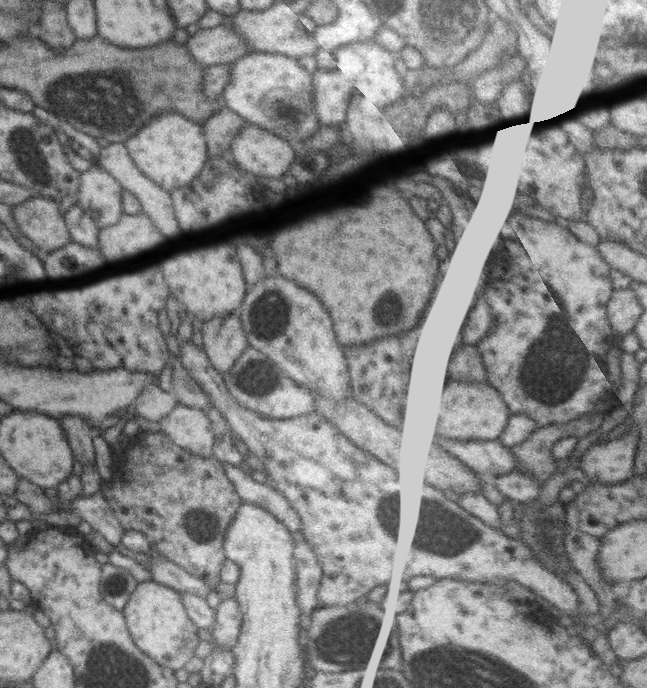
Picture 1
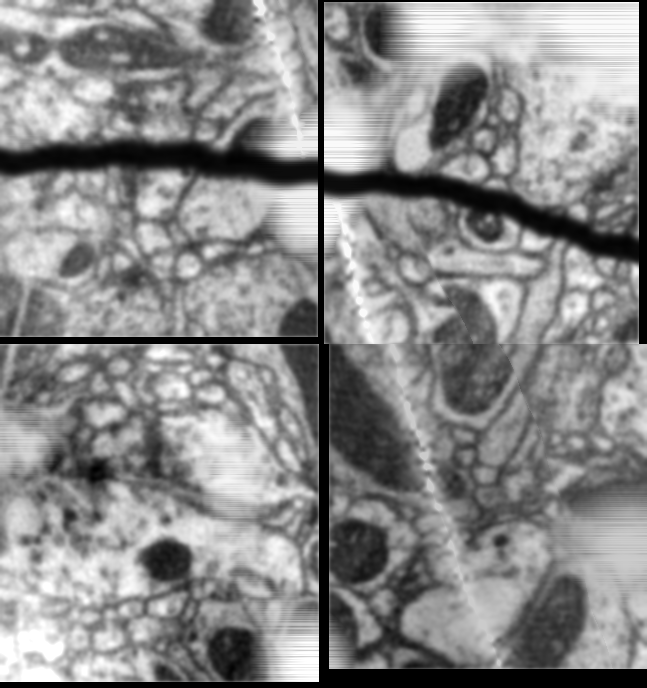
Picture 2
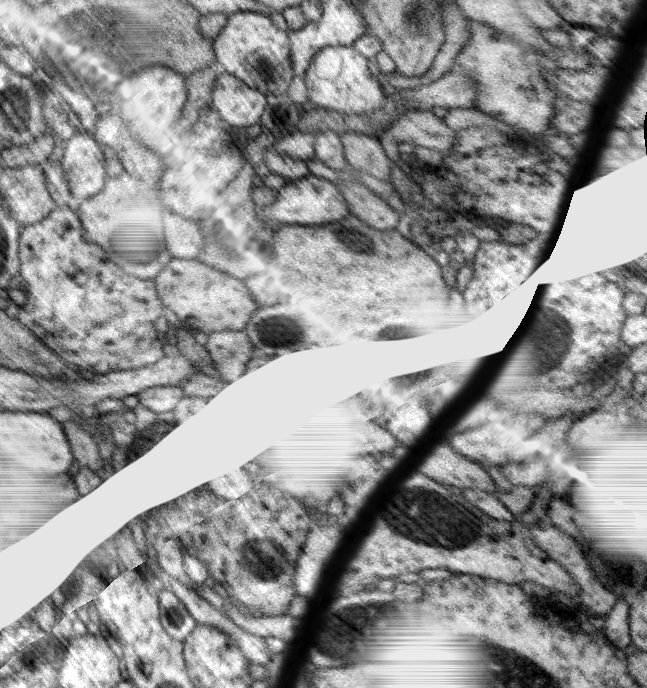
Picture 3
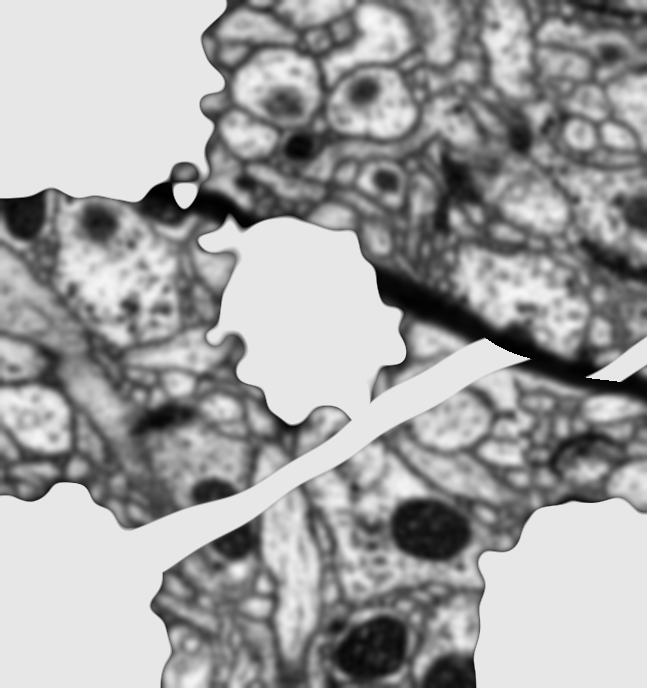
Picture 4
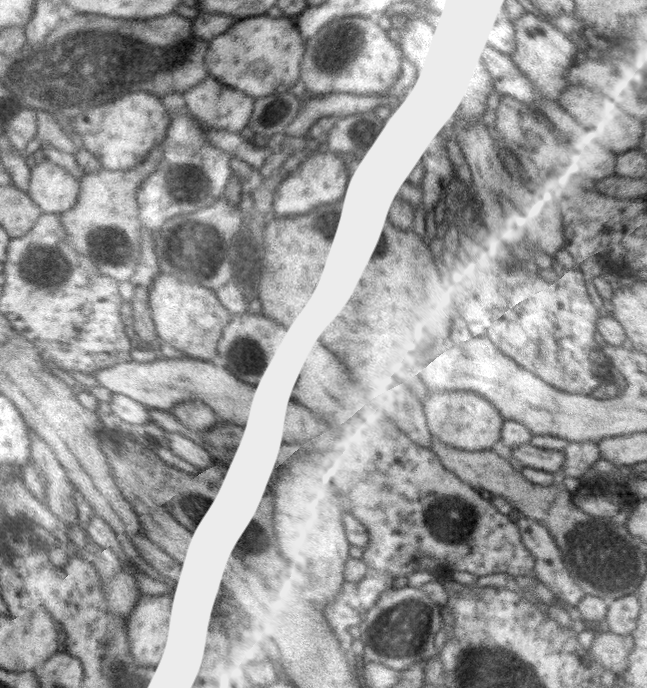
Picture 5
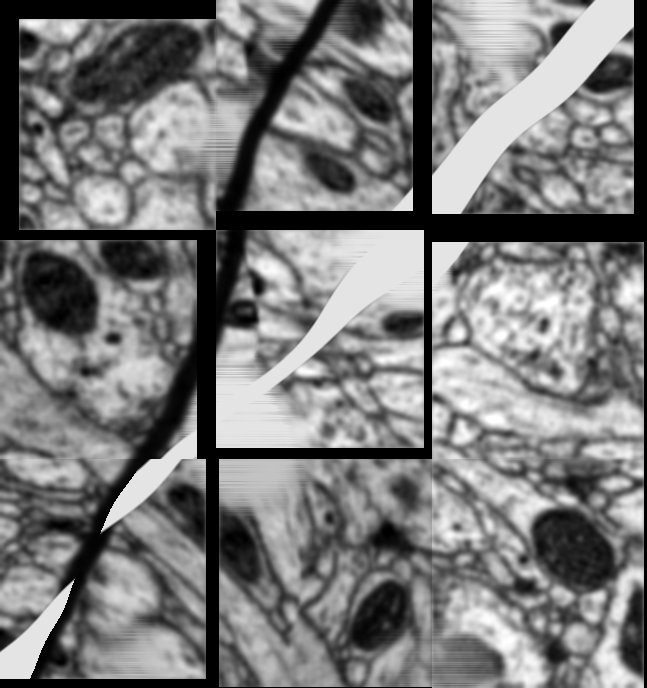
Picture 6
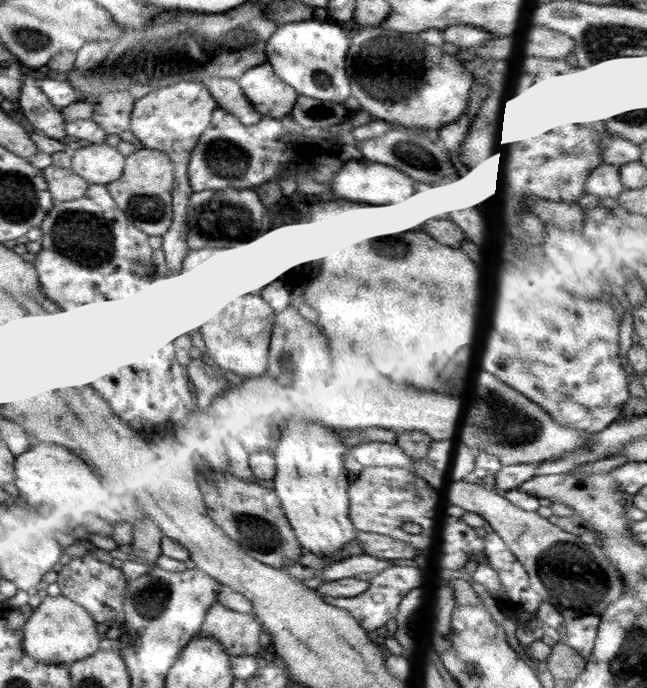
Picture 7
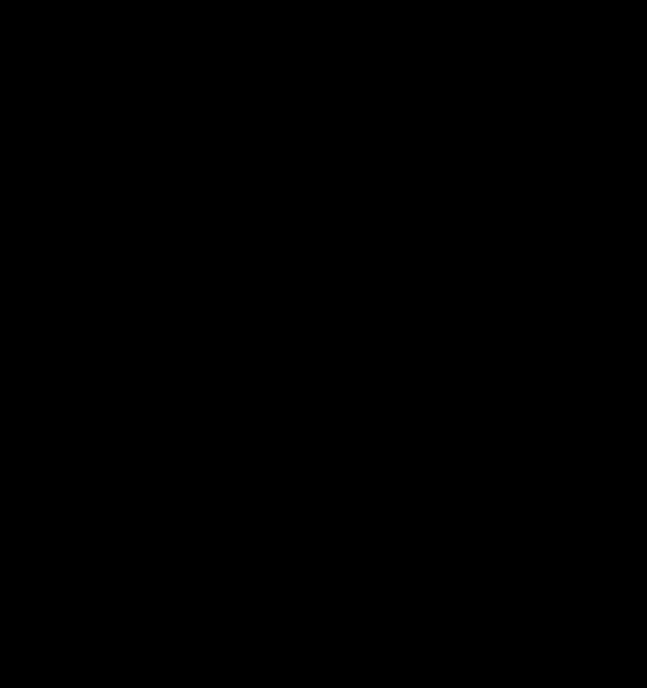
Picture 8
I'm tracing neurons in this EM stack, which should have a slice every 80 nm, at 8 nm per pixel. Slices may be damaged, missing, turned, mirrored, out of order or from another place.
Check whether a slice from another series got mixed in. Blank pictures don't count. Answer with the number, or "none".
2

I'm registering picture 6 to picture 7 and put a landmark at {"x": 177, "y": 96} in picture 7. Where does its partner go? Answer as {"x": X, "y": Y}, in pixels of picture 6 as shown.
{"x": 170, "y": 98}

